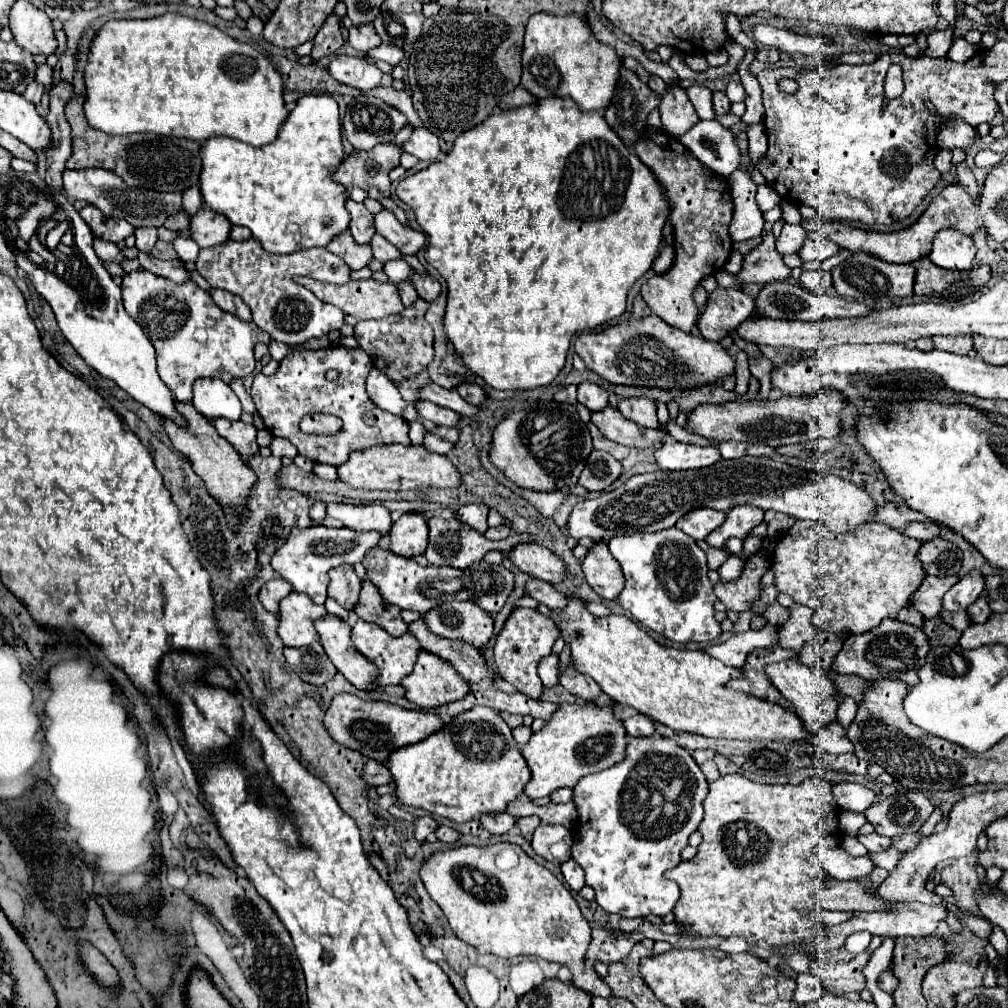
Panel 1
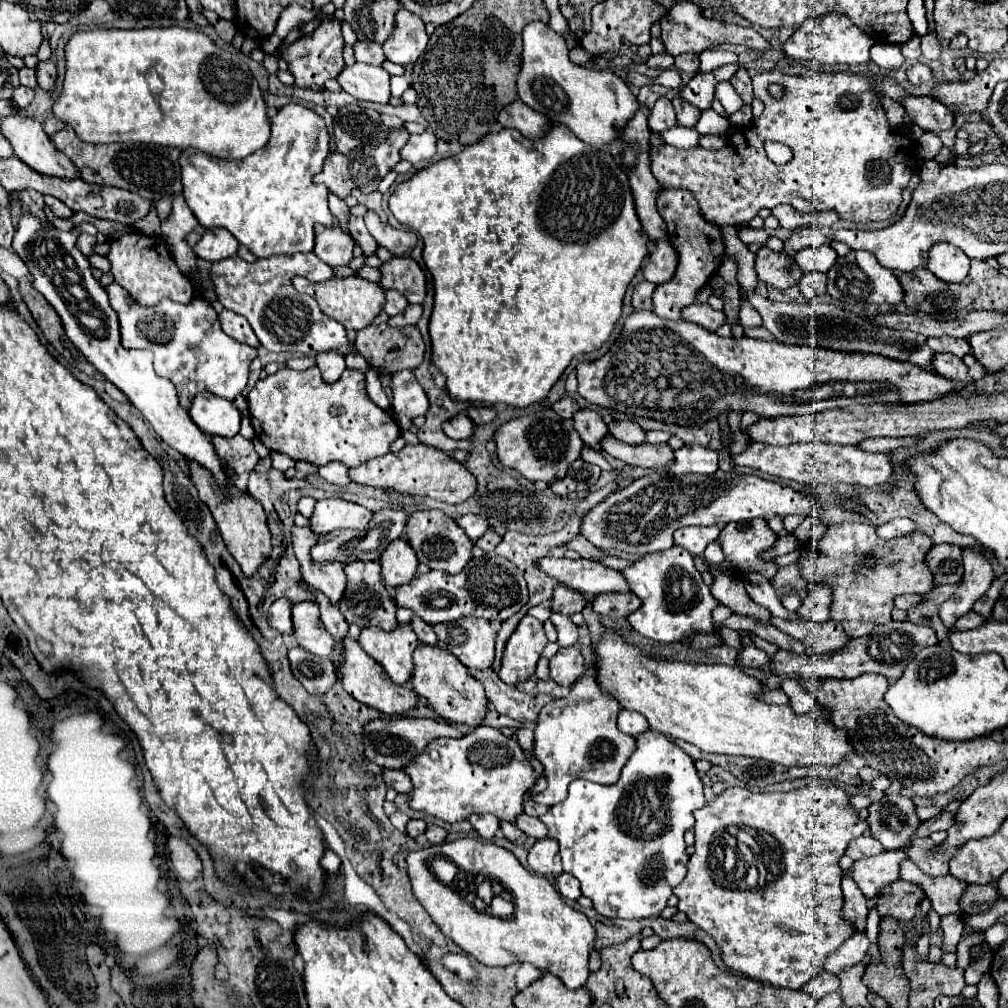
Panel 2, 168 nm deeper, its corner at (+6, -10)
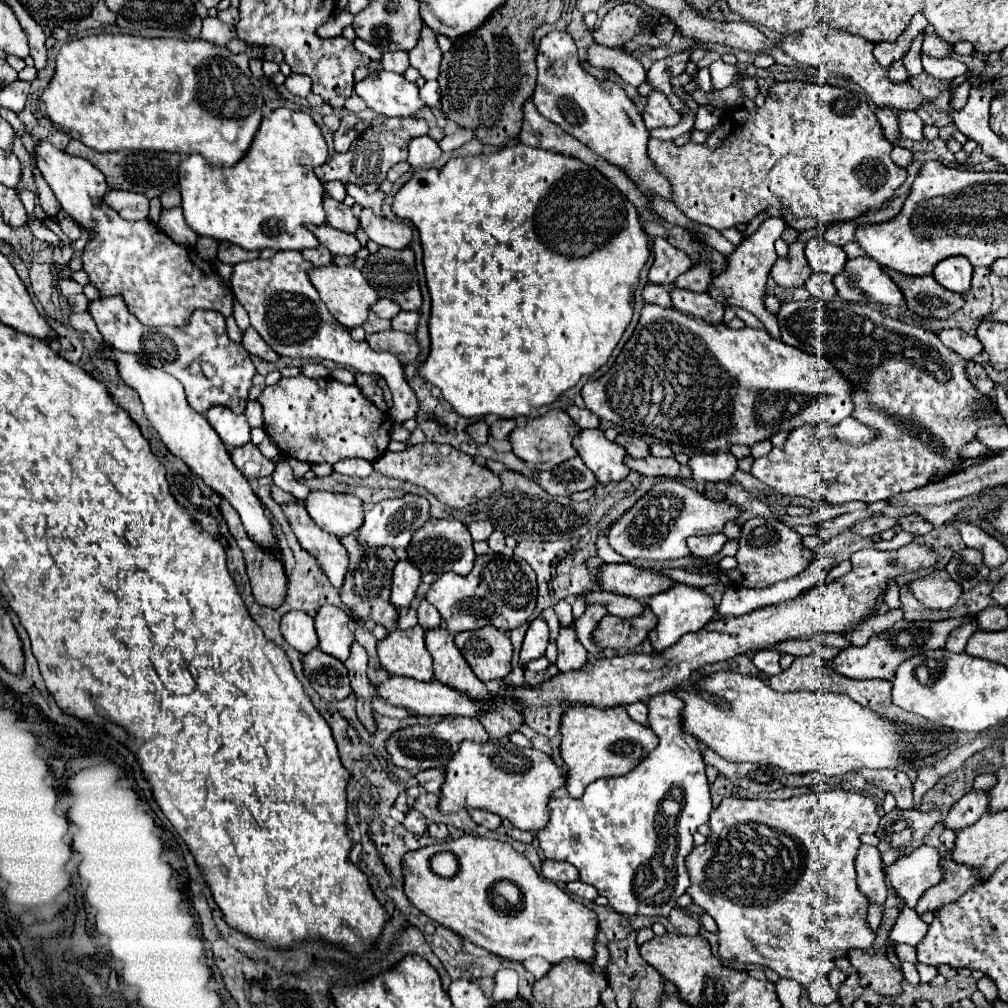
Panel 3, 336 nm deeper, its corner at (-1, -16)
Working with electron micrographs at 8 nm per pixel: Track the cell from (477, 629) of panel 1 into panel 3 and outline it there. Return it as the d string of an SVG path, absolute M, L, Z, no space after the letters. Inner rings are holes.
M485 626L459 632L455 644L479 680L501 680L511 672L513 646L501 630Z

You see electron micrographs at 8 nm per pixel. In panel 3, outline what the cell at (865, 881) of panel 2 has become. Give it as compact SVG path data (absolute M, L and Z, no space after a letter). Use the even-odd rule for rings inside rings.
M919 846L885 868L887 886L893 888L907 908L915 908L917 900L941 880L943 872L939 868L939 860L941 856L935 848Z

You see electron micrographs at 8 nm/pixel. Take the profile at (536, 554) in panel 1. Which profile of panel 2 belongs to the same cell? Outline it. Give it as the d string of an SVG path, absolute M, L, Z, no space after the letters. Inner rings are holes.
M542 558L540 568L554 576L560 584L584 594L598 596L602 592L628 592L630 586L618 570L602 566L596 560Z

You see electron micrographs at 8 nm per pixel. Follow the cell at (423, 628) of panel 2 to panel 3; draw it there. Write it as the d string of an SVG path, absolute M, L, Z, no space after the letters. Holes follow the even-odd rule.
M421 600L417 614L419 614L419 626L423 630L435 630L435 628L441 626L439 612L431 604L427 604L427 600Z

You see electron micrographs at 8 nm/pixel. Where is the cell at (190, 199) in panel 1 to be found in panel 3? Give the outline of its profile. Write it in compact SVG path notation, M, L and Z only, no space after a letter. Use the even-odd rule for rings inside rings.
M181 208L163 210L159 228L167 236L171 236L171 240L175 240L175 244L179 244L183 248L193 248L195 242L197 242L197 238L199 238L195 232L191 232L189 224L185 222L185 216L183 216L183 210Z

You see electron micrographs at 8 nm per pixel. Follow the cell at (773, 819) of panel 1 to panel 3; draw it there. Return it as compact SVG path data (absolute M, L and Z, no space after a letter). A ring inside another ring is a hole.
M843 788L837 790L825 790L815 792L807 796L795 796L789 800L743 800L743 798L725 798L721 804L711 812L709 826L711 834L707 836L707 842L699 848L693 848L693 852L687 856L687 872L691 878L691 886L687 888L687 894L691 896L693 904L701 906L717 924L717 936L719 936L719 956L723 960L735 960L741 964L759 964L773 972L777 972L781 978L789 978L799 982L807 992L809 1000L821 1006L829 1006L837 1000L837 992L831 988L827 974L833 970L833 964L837 958L845 958L849 950L853 948L869 948L875 940L875 934L867 926L867 900L863 900L863 894L859 892L855 884L855 856L861 846L859 836L865 832L875 832L879 824L879 816L875 812L875 800L863 794L847 792ZM759 826L767 826L767 832L759 832ZM757 862L757 870L751 870Z

